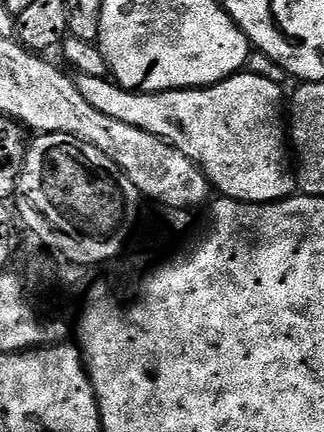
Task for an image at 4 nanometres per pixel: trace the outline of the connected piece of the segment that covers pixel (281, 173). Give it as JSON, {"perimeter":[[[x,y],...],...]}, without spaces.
{"perimeter":[[[241,70],[227,80],[220,80],[217,84],[210,84],[206,88],[176,88],[173,92],[128,92],[119,84],[108,78],[90,78],[83,74],[75,77],[76,89],[98,110],[98,114],[106,114],[106,118],[118,118],[118,122],[126,122],[126,126],[138,126],[138,130],[146,130],[158,138],[162,138],[168,144],[173,144],[190,162],[197,164],[204,171],[204,177],[208,179],[213,189],[220,191],[221,197],[230,200],[240,200],[243,204],[274,204],[278,200],[286,200],[289,196],[297,195],[298,185],[293,161],[290,159],[290,136],[286,131],[286,92],[281,85],[270,82],[270,78],[262,78],[258,74],[247,70]]]}

